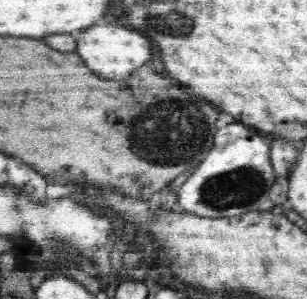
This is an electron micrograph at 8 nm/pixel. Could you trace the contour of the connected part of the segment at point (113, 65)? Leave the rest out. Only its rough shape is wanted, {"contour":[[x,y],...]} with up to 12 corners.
{"contour":[[108,23],[74,33],[75,53],[104,79],[152,55],[138,31]]}

